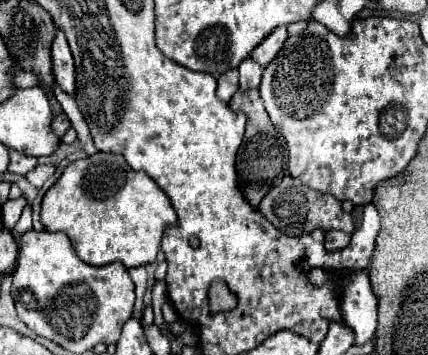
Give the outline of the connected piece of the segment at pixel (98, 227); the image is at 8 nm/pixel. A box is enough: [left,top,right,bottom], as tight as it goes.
[40,153,176,267]

